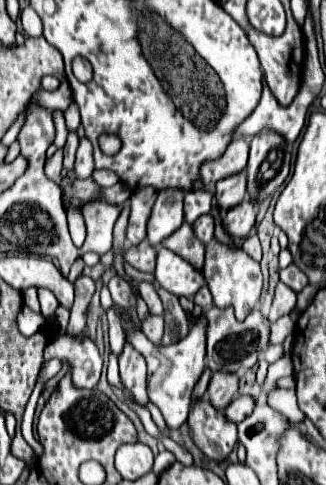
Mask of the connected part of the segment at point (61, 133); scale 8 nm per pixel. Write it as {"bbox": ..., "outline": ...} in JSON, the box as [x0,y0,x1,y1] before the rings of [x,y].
{"bbox":[54,111,68,149],"outline":[[[56,111],[56,141],[54,141],[54,145],[58,149],[62,149],[66,143],[66,137],[68,137],[68,129],[64,125],[64,115],[62,115],[62,111]]]}

